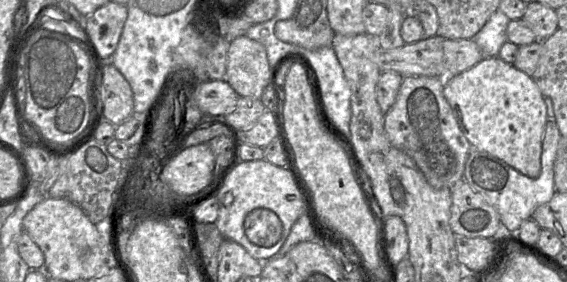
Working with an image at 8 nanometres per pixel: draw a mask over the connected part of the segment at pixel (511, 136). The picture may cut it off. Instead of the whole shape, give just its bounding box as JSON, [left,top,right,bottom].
[443,56,548,178]

